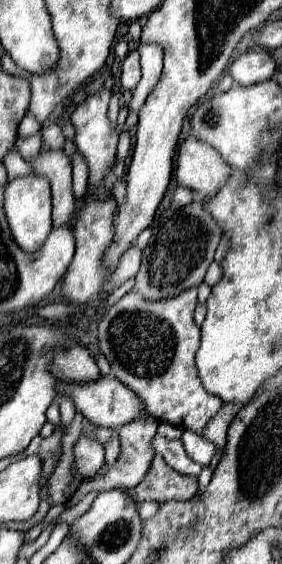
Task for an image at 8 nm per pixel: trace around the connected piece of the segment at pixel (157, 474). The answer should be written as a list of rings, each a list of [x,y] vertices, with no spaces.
[[[156,456],[152,460],[150,470],[146,472],[144,480],[134,488],[134,498],[136,498],[136,502],[188,500],[196,494],[196,490],[198,490],[196,476],[184,476],[184,474],[172,470],[160,456]]]

